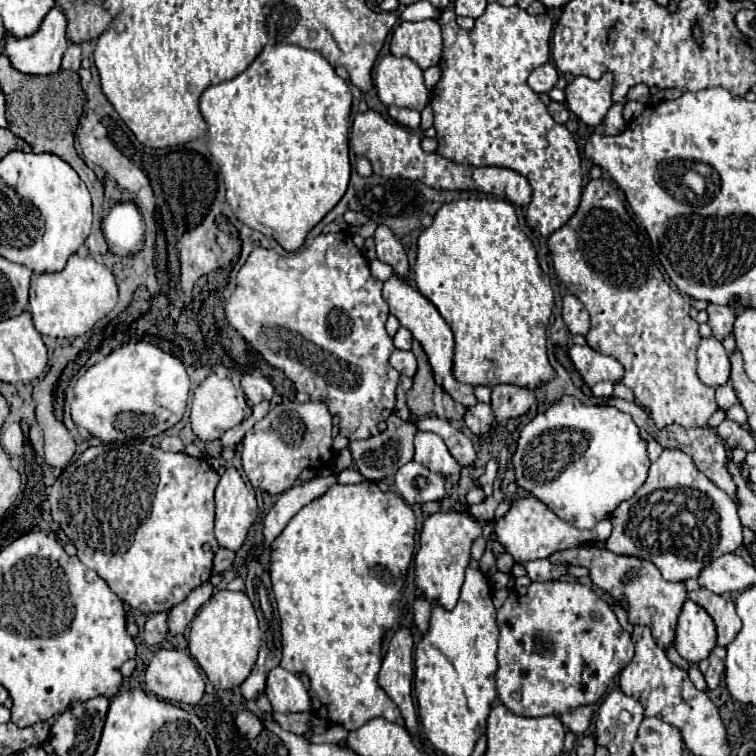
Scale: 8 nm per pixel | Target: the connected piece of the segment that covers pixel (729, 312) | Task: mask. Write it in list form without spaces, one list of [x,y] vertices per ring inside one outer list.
[[[710,303],[706,307],[706,313],[708,313],[708,325],[712,327],[712,335],[714,339],[722,341],[730,331],[732,331],[732,325],[736,321],[736,313],[732,307],[722,307],[722,305],[714,305]]]

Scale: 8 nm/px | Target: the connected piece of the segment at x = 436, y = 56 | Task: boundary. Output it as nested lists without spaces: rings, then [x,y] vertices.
[[[432,19],[418,23],[402,21],[392,33],[390,51],[394,57],[410,57],[420,69],[438,65],[442,57],[442,31]]]

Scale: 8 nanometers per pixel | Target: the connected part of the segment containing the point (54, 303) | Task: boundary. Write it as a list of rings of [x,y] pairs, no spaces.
[[[84,243],[68,259],[62,271],[36,275],[30,283],[30,313],[38,333],[70,339],[88,333],[96,321],[106,317],[118,301],[112,265],[116,264],[116,259],[122,258],[110,253],[109,249],[105,255],[92,255]]]

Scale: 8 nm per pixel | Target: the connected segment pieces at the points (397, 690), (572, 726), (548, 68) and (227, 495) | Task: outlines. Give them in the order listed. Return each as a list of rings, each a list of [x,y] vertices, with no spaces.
[[[400,627],[389,643],[388,653],[382,661],[382,669],[378,675],[378,683],[402,711],[406,729],[418,741],[422,741],[418,733],[416,709],[412,703],[412,675],[414,675],[412,657],[414,657],[412,631],[408,627]]]
[[[586,705],[586,707],[578,707],[578,709],[570,711],[570,713],[564,713],[560,719],[562,719],[562,723],[564,723],[574,735],[580,735],[580,733],[584,733],[584,731],[590,727],[592,713],[594,713],[594,707],[592,707],[592,705]]]
[[[546,63],[538,69],[534,69],[528,77],[528,85],[536,91],[536,93],[548,93],[558,81],[558,71],[552,63]]]
[[[228,467],[216,487],[216,539],[220,547],[238,551],[258,515],[256,497],[234,467]]]

